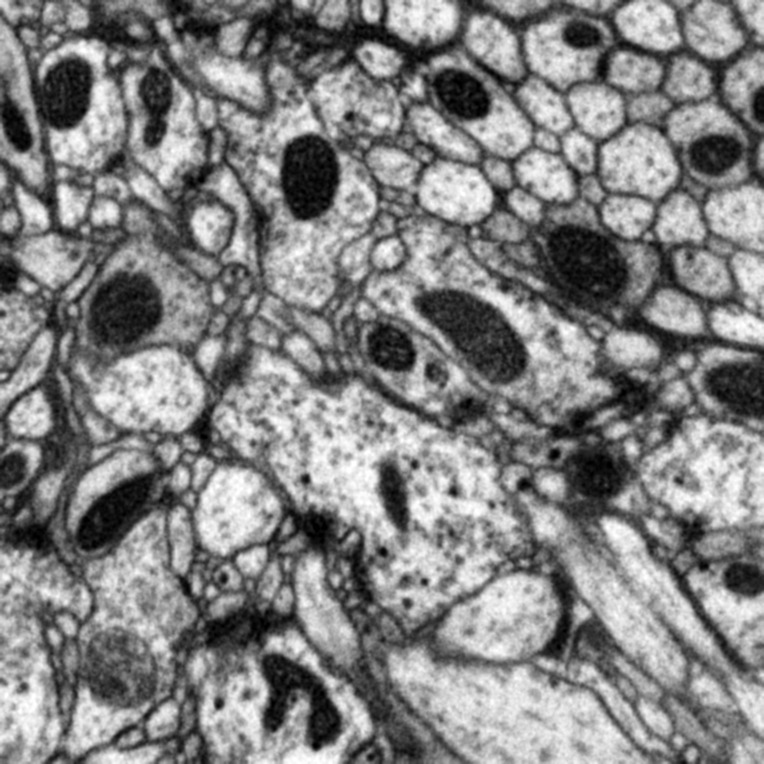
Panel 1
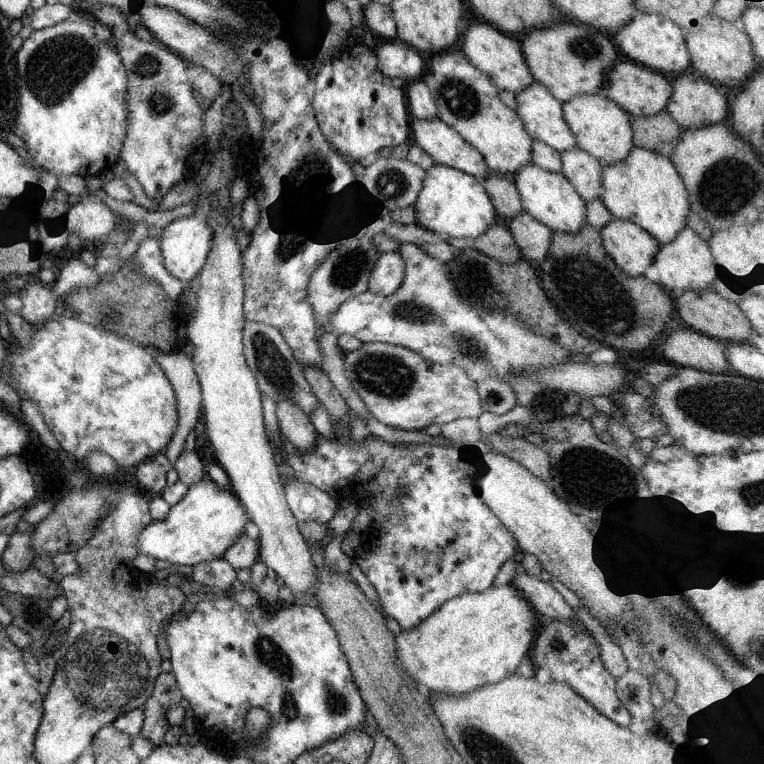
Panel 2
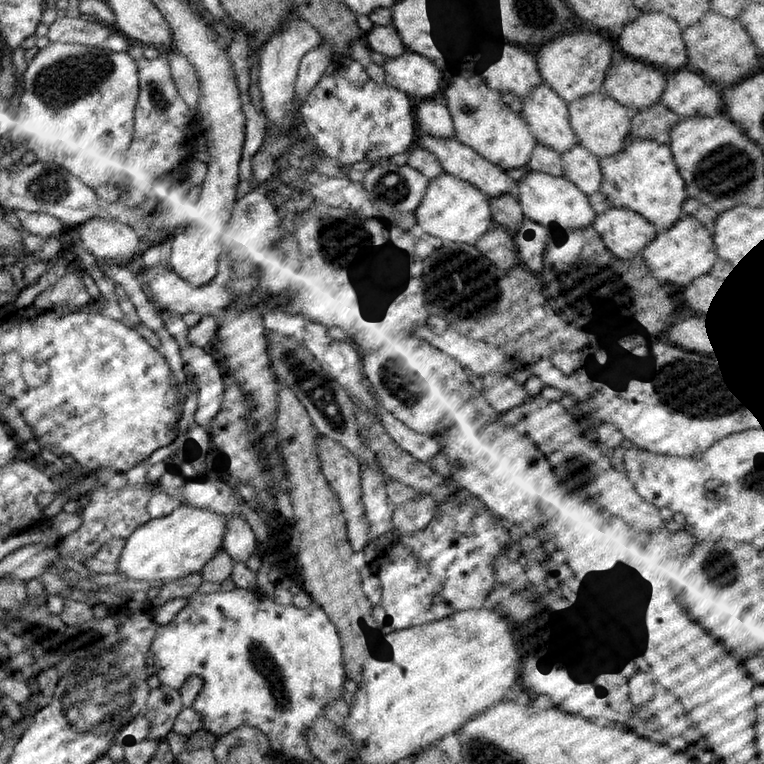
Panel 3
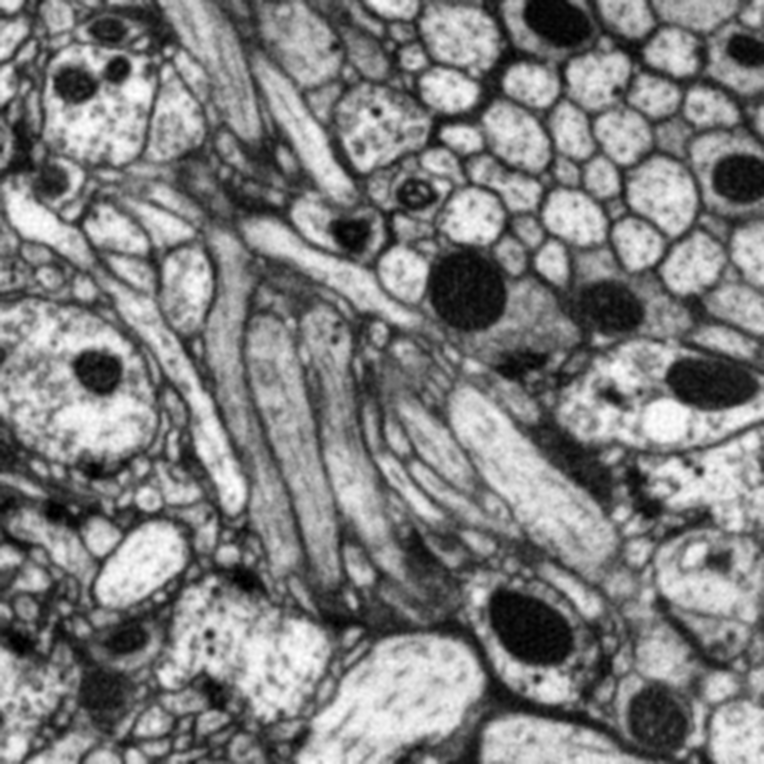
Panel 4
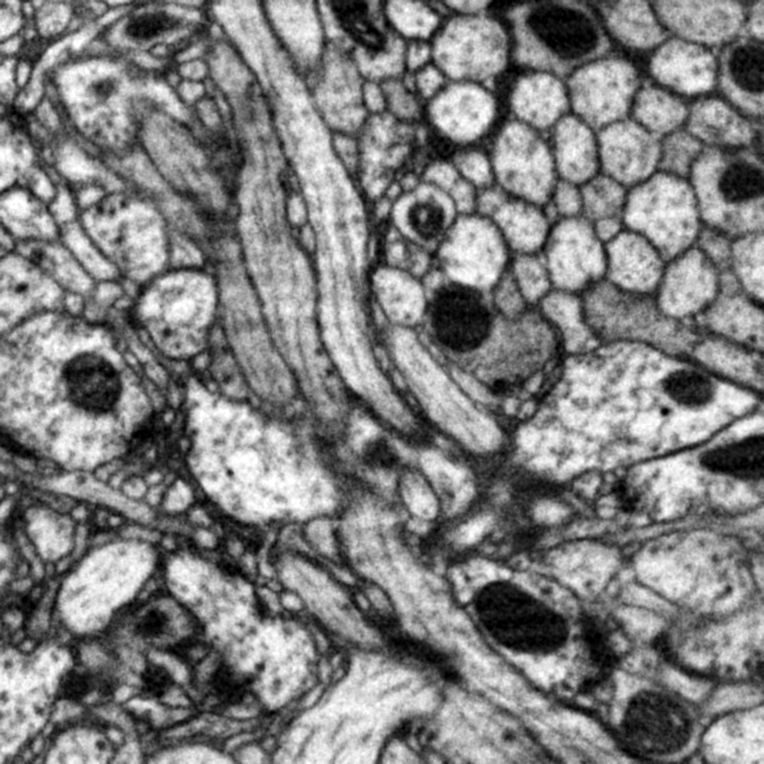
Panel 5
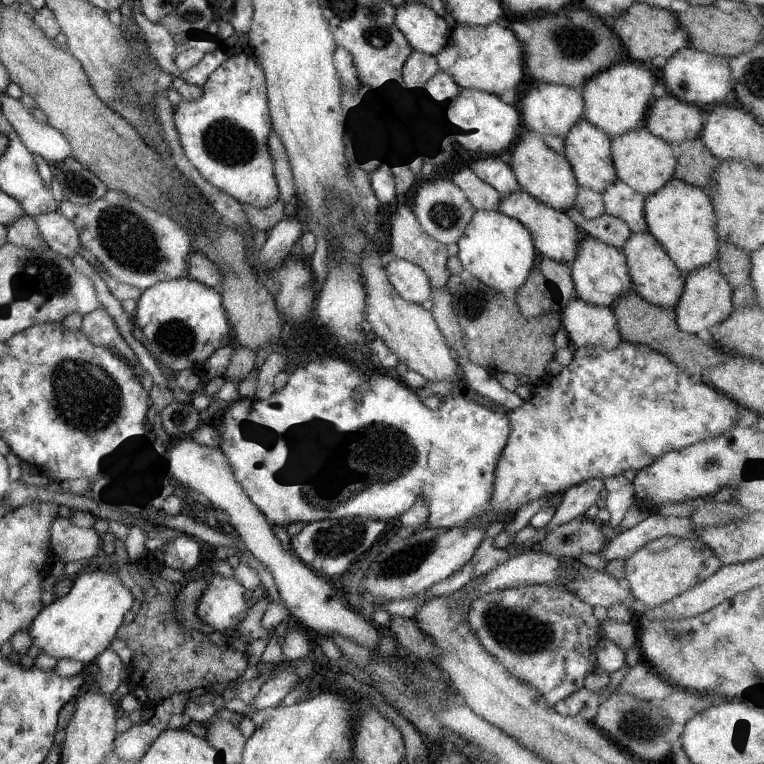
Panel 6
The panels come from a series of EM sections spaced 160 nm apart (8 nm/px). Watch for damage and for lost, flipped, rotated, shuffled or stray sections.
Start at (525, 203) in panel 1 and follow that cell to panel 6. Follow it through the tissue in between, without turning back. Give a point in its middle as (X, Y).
(588, 325)

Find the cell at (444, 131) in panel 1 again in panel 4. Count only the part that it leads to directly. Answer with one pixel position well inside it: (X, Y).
(522, 194)

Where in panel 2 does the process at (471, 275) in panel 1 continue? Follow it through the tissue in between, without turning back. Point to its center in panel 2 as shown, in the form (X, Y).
(423, 312)

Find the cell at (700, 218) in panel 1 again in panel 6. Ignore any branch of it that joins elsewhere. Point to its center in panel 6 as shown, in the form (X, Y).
(707, 297)

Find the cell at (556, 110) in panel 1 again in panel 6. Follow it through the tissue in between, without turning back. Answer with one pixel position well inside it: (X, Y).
(589, 150)

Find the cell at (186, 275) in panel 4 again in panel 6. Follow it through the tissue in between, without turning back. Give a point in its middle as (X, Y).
(184, 322)

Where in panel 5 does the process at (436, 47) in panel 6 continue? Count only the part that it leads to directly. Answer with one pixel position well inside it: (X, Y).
(412, 18)

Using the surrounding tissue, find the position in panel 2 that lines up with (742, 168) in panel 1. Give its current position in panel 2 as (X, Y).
(742, 193)

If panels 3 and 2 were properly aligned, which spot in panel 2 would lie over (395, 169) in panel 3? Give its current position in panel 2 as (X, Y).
(398, 170)

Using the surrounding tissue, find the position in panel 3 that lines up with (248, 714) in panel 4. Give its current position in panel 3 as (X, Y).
(239, 711)

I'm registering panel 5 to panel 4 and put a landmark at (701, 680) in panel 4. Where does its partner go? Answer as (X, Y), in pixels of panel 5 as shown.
(718, 683)

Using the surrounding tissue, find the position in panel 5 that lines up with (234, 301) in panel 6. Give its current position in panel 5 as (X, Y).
(239, 301)

